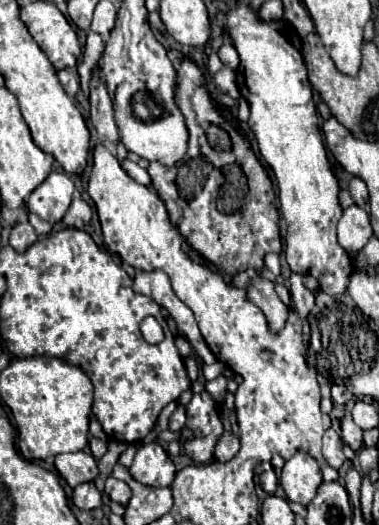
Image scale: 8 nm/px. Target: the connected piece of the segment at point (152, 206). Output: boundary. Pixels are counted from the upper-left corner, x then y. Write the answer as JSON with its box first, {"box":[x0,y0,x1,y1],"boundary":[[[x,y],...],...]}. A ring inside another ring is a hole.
{"box":[87,143,337,481],"boundary":[[[101,143],[95,147],[93,159],[95,165],[87,193],[97,207],[104,245],[137,271],[165,271],[171,279],[173,293],[195,313],[201,339],[209,345],[217,360],[241,377],[235,391],[241,447],[251,447],[251,459],[259,459],[255,451],[267,455],[278,453],[285,460],[293,457],[295,451],[307,451],[317,461],[323,481],[337,481],[337,471],[325,465],[319,453],[323,437],[319,371],[306,360],[307,348],[301,335],[303,321],[291,311],[285,329],[271,333],[263,313],[247,299],[245,289],[225,283],[221,275],[209,267],[195,265],[185,255],[183,239],[171,225],[165,203],[153,189],[133,181],[121,169],[117,157]],[[276,445],[278,451],[274,448]]]}

